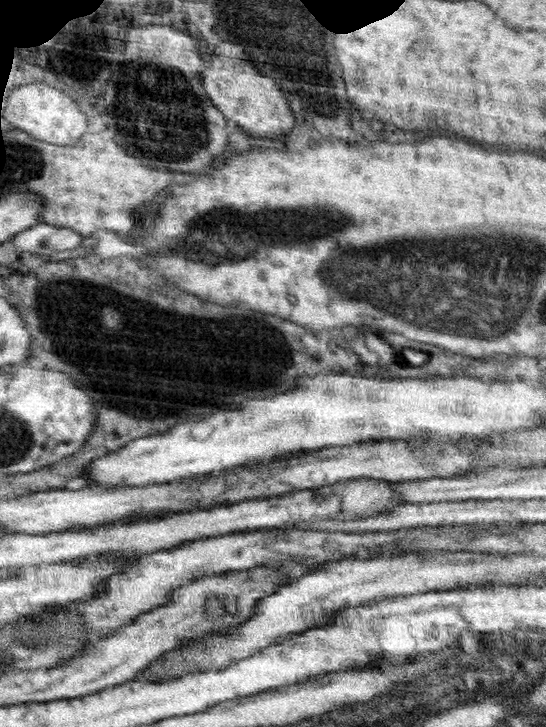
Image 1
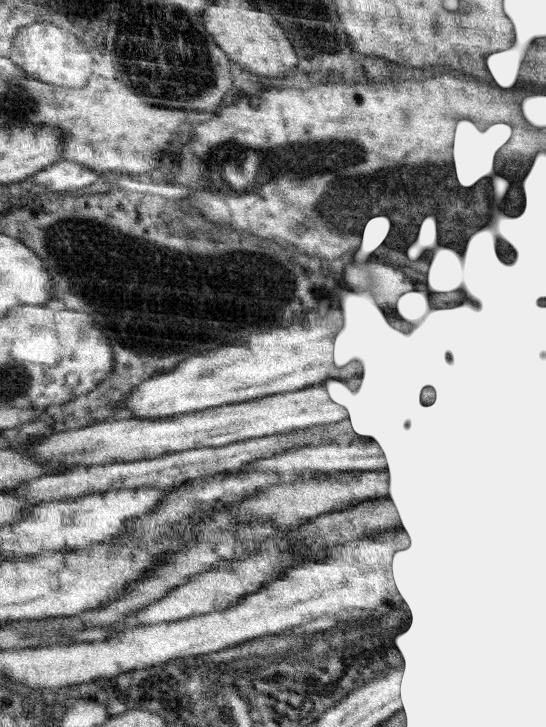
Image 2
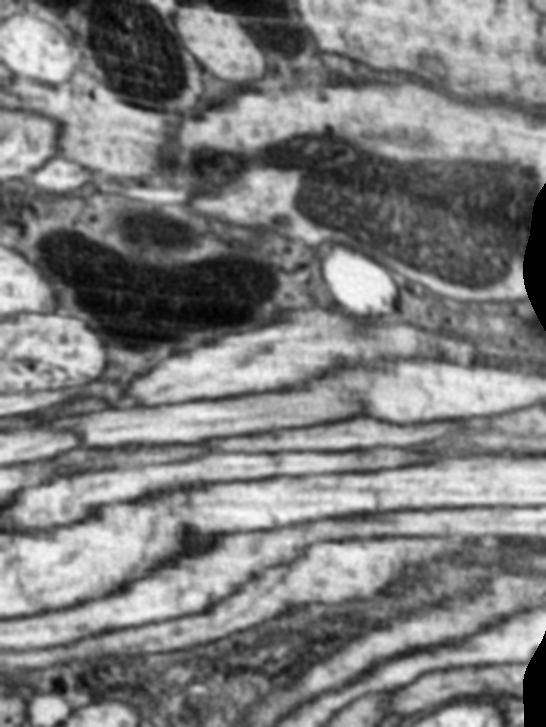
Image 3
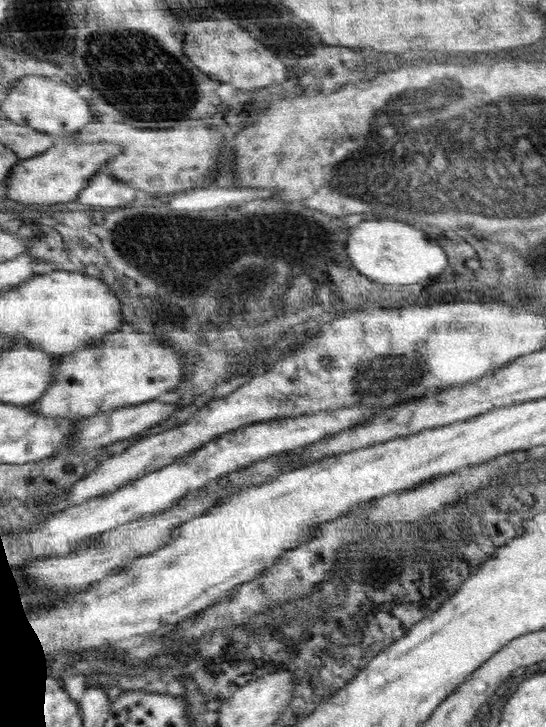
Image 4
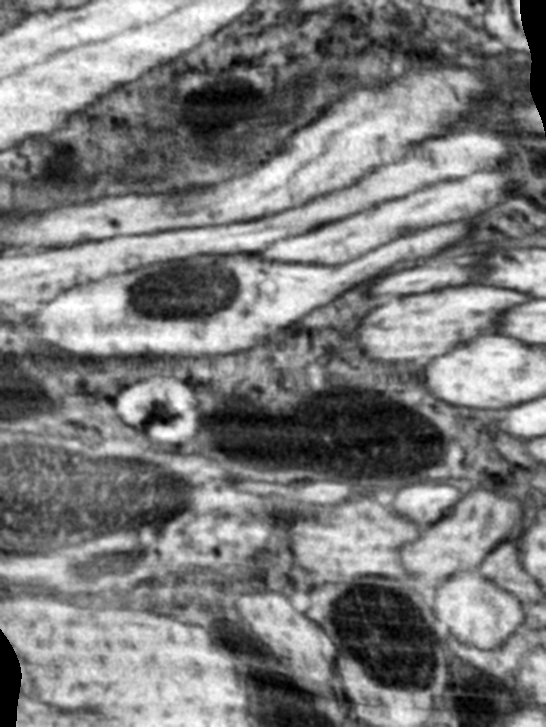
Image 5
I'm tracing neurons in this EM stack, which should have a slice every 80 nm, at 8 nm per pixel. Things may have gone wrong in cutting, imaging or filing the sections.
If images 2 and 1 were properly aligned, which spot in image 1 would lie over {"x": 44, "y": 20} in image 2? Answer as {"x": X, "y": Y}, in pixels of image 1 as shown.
{"x": 42, "y": 80}

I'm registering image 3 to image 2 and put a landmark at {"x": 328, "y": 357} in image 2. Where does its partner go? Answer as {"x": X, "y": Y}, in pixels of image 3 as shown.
{"x": 312, "y": 359}

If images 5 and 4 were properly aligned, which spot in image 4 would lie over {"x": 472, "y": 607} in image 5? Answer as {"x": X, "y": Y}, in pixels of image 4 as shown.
{"x": 58, "y": 109}

